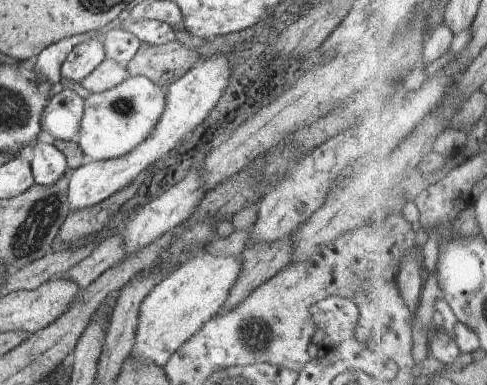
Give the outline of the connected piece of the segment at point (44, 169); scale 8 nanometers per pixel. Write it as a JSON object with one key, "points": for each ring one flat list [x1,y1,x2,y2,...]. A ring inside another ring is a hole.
{"points":[[35,142,29,149,31,171,36,184,51,185,68,170,67,160,53,143]]}

